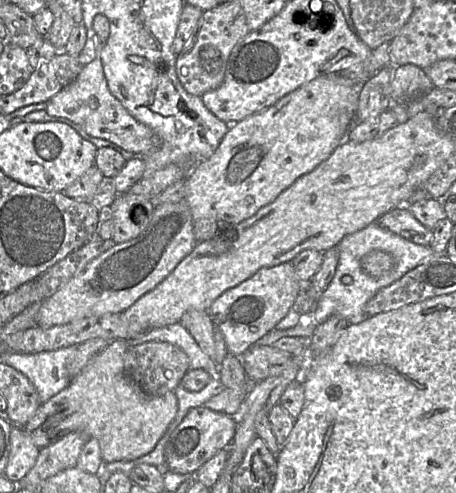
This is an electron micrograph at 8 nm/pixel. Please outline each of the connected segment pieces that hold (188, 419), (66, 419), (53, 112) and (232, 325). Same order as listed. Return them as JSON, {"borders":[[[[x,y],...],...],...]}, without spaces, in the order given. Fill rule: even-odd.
{"borders":[[[[205,406],[191,409],[172,433],[165,446],[164,470],[194,475],[209,459],[222,449],[228,449],[236,432],[236,418]]],[[[126,340],[111,341],[102,352],[89,360],[62,391],[39,406],[34,416],[23,426],[23,430],[39,449],[57,442],[74,431],[82,431],[90,438],[98,440],[104,464],[135,460],[155,448],[177,415],[178,399],[175,391],[162,396],[150,396],[141,389],[124,368],[124,357],[129,347]]],[[[93,60],[83,66],[78,76],[47,101],[46,110],[50,116],[63,117],[79,125],[88,135],[110,141],[135,154],[143,155],[157,145],[157,136],[153,130],[137,121],[110,92],[104,75],[101,61]]],[[[290,262],[260,268],[253,276],[226,290],[210,306],[208,313],[223,334],[228,353],[241,357],[243,353],[274,329],[293,306],[301,282]]]]}

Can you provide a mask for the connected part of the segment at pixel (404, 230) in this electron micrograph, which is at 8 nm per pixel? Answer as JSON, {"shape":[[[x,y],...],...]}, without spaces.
{"shape":[[[399,206],[382,215],[378,224],[391,232],[421,246],[430,246],[432,231],[423,226],[407,206]]]}

